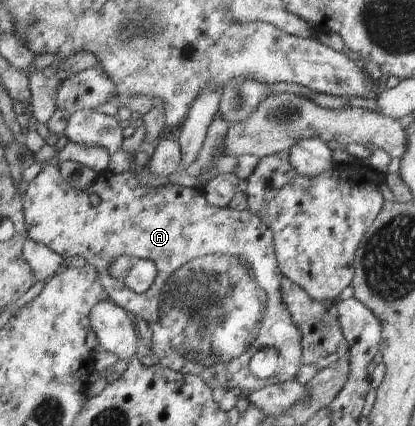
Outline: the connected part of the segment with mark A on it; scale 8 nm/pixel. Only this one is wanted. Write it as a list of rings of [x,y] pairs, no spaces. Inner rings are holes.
[[[49,156],[44,159],[40,173],[29,182],[23,199],[29,237],[67,260],[73,255],[82,256],[95,266],[109,299],[148,323],[152,331],[151,352],[165,368],[200,376],[212,389],[250,391],[291,382],[299,374],[303,366],[302,330],[293,322],[281,294],[281,280],[285,276],[277,260],[273,231],[251,209],[238,211],[211,204],[204,191],[195,187],[139,184],[139,174],[134,167],[124,173],[107,169],[99,173],[89,190],[75,188],[63,178],[58,163]],[[91,194],[99,197],[96,206],[91,204]],[[123,255],[155,262],[158,273],[147,292],[137,294],[120,279],[109,278],[108,264]],[[266,348],[276,350],[283,358],[283,366],[279,374],[260,379],[247,366],[253,356]]]

